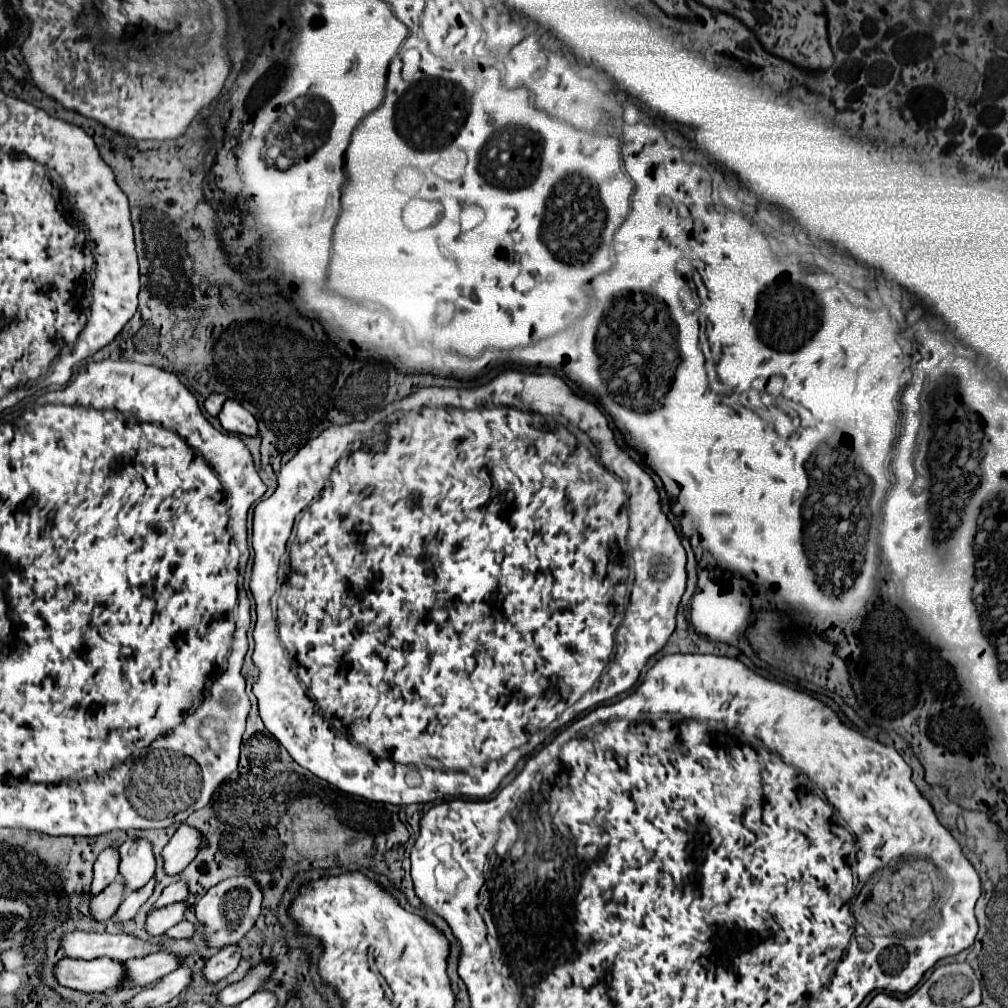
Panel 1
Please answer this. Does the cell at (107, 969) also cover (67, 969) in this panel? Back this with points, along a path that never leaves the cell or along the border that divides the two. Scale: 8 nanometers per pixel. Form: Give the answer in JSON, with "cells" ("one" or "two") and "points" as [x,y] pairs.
{"cells":"one","points":[[87,968]]}

